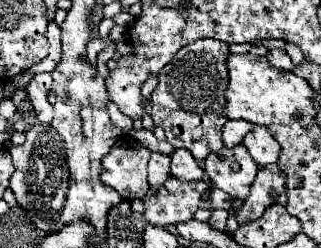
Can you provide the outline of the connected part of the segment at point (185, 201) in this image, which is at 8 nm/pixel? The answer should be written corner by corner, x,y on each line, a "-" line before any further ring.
169,177
157,195
149,191
143,199
143,219
151,225
161,225
167,229
171,229
175,223
189,221
193,219
193,213
197,211
199,201
207,189
209,185
205,181
181,183
179,179

